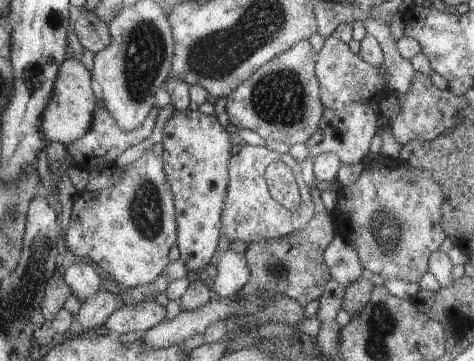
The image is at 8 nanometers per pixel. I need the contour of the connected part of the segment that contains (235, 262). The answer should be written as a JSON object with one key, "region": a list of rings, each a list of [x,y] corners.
{"region":[[[231,249],[219,258],[216,267],[218,274],[213,287],[216,297],[230,298],[238,294],[249,280],[251,271],[247,259]]]}

